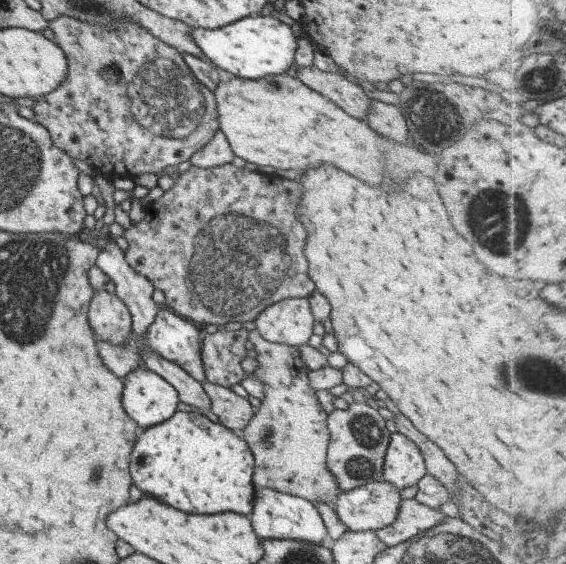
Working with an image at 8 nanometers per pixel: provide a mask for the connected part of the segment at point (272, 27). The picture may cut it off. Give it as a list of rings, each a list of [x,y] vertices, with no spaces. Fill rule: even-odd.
[[[243,16],[237,21],[217,29],[192,28],[189,37],[199,47],[206,61],[223,74],[236,78],[256,80],[263,76],[276,76],[290,71],[297,48],[294,26],[280,22],[272,16]]]

